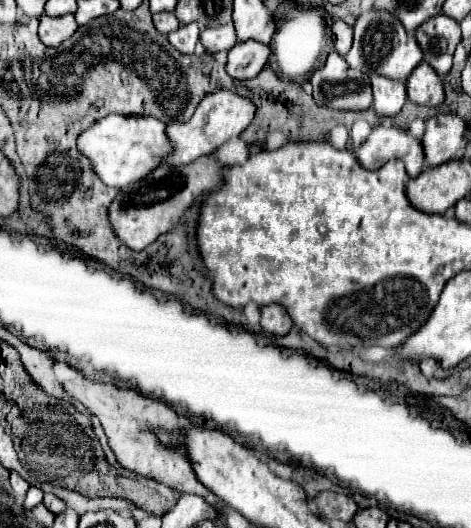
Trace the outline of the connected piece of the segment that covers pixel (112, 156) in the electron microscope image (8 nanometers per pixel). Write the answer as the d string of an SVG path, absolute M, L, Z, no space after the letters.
M108 115L96 121L92 127L78 135L78 151L90 159L94 173L108 187L126 187L128 183L136 183L136 179L144 179L152 167L158 167L160 157L170 151L168 137L164 135L164 123L154 117L122 117Z

